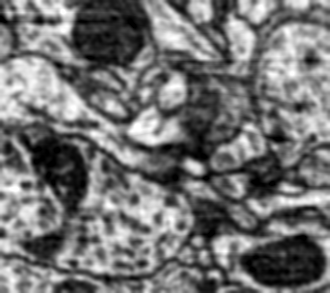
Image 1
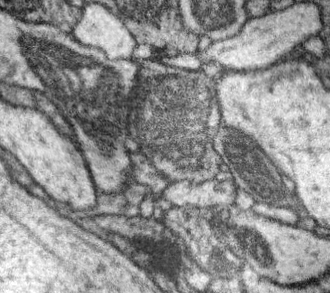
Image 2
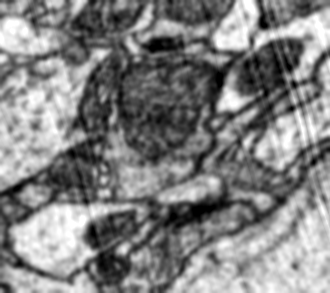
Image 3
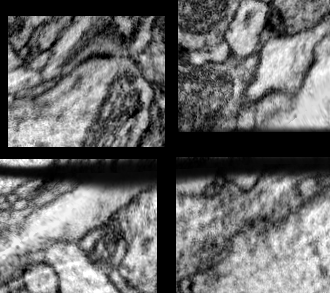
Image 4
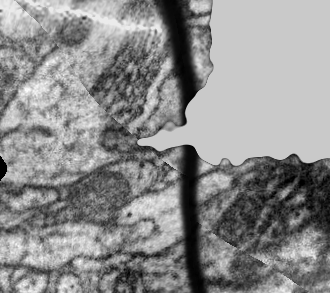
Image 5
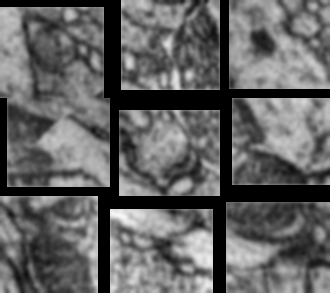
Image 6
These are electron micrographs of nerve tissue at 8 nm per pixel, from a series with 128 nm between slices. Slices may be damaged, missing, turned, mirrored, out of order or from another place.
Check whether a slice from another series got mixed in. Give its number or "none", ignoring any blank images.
1

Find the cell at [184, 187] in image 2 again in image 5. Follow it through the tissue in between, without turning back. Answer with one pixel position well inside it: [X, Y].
[209, 189]

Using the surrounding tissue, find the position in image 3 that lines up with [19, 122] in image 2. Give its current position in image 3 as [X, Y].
[310, 122]

